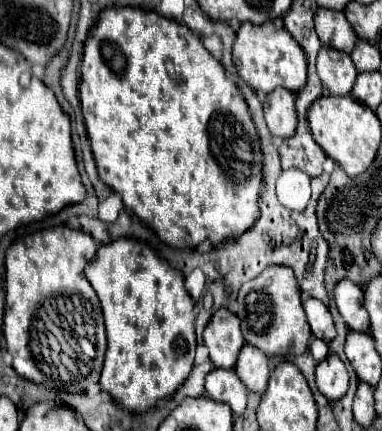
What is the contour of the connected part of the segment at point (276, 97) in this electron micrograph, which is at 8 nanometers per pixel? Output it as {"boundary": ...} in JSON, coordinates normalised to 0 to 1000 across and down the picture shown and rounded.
{"boundary":[[[723,206],[707,220],[696,220],[691,276],[717,318],[733,318],[733,323],[759,318],[775,299],[770,216],[754,206]]]}

